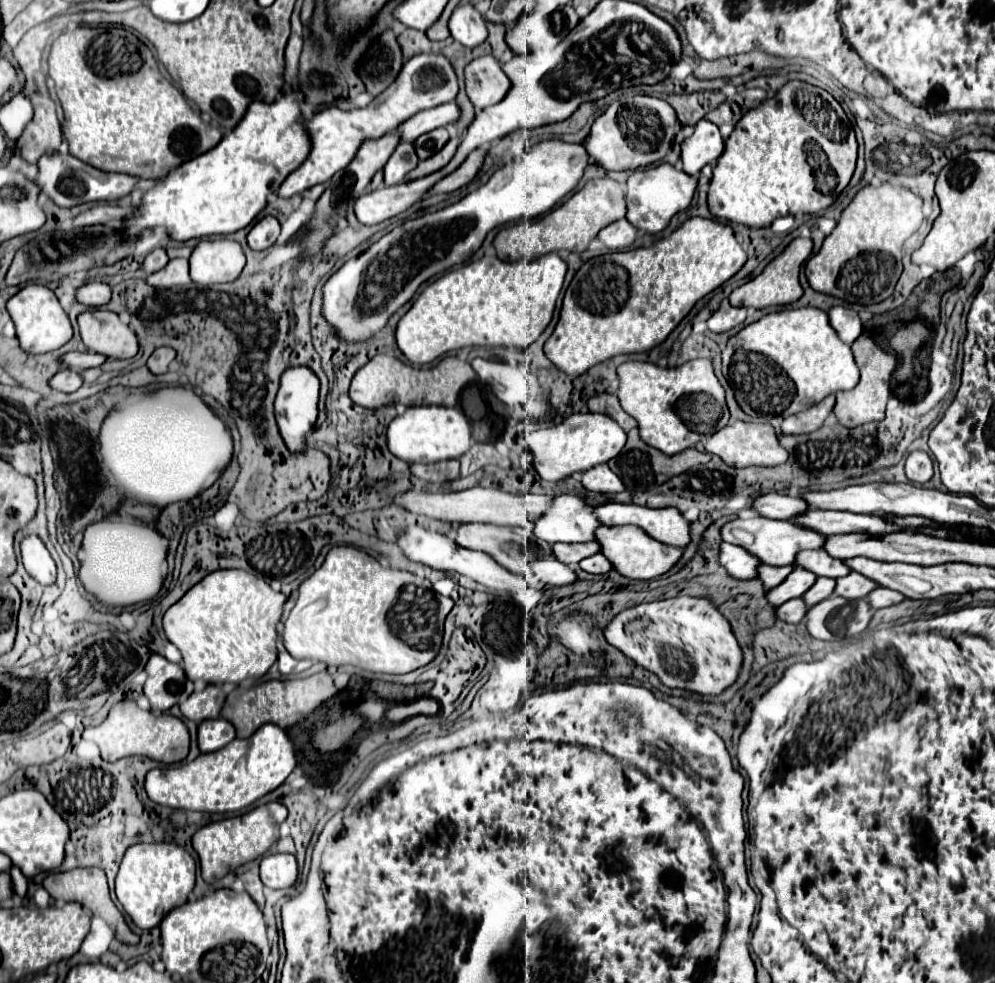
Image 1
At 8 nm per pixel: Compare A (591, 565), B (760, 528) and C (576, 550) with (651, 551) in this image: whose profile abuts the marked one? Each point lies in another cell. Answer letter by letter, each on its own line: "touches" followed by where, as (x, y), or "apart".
A: touches (608, 559)
B: apart
C: touches (599, 545)

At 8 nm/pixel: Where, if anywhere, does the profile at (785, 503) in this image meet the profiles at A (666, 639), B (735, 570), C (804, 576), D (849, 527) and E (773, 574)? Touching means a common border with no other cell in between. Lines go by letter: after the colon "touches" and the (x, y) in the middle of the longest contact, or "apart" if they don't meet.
A: apart
B: apart
C: apart
D: touches (801, 514)
E: apart

